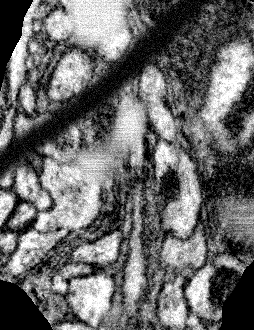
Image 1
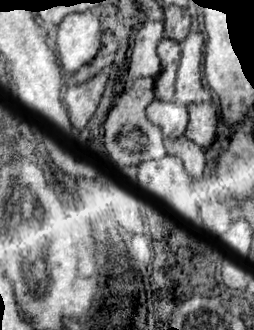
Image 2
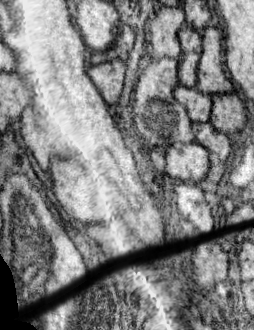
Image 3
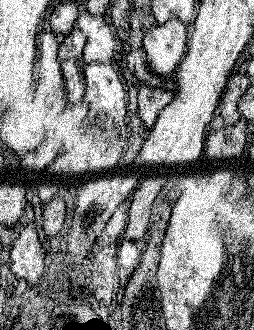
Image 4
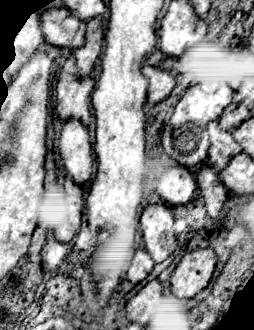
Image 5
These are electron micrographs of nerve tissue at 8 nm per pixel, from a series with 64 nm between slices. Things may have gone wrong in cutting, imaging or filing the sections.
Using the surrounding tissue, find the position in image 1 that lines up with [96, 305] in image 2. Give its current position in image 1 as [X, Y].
[221, 19]

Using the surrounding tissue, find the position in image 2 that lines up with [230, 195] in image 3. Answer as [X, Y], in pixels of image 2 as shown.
[223, 199]

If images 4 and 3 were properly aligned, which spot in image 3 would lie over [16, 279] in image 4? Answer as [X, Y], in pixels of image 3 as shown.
[223, 278]

